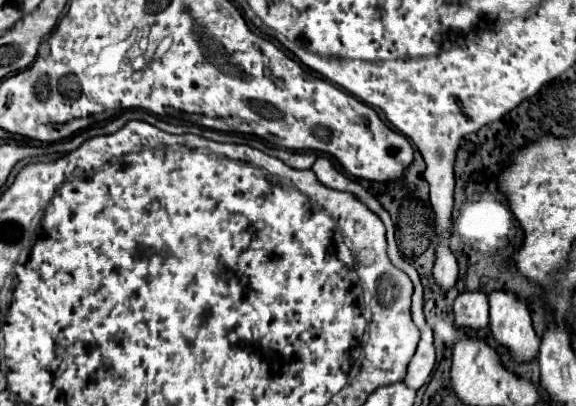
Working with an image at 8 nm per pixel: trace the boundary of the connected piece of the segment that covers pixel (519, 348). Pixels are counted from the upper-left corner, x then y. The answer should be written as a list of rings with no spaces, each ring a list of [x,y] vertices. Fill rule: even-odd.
[[[490,293],[490,331],[516,363],[528,363],[538,355],[540,339],[532,329],[526,303],[518,297]]]

